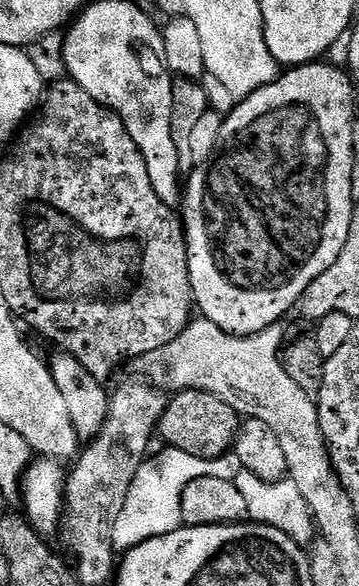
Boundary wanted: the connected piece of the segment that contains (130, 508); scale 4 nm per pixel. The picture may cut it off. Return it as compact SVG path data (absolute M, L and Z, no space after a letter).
M169 446L163 447L156 456L151 455L144 460L132 480L132 487L128 490L127 501L116 518L112 530L113 547L115 551L125 552L130 548L143 544L153 537L160 537L172 533L180 528L182 511L180 502L183 501L184 488L197 478L221 478L224 481L234 481L242 471L243 463L240 456L232 450L221 456L220 459L206 460L196 458L182 450Z

